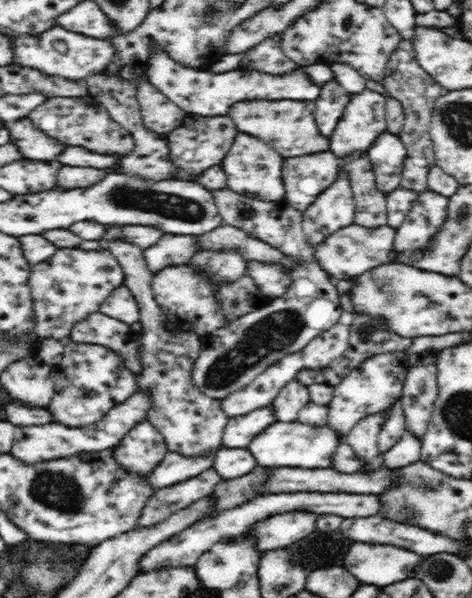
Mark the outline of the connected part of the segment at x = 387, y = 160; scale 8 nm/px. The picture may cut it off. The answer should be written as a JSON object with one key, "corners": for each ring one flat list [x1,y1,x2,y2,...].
{"corners":[[382,132,371,143,367,157,373,165,377,189,387,196,393,189,400,186,400,174,406,158,406,150,400,135]]}

